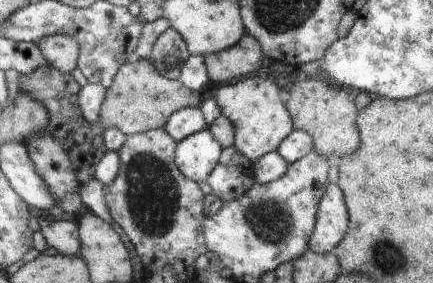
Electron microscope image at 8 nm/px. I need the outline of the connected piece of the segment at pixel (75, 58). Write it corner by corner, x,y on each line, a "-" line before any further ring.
52,35
44,37
39,42
44,56
62,72
70,76
79,68
81,44
70,35

